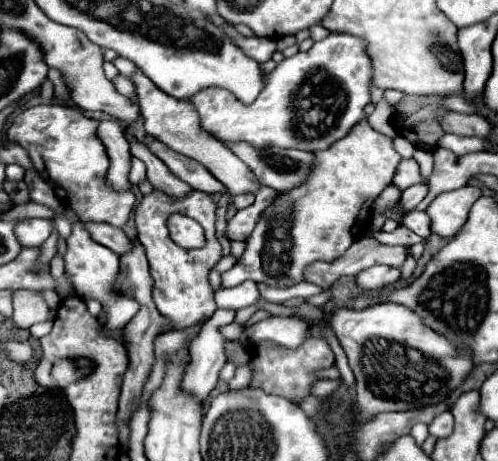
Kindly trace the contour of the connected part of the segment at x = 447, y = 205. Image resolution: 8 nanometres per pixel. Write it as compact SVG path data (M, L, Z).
M462 186L458 190L438 194L426 214L430 216L430 230L442 238L452 238L466 222L472 204L482 196L476 186Z

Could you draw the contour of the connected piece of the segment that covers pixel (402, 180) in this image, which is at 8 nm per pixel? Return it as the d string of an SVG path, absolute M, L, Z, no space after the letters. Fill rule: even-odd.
M402 158L398 168L396 168L396 174L394 174L394 180L392 180L394 186L398 186L400 190L406 190L414 184L426 184L426 178L420 174L420 166L414 158Z

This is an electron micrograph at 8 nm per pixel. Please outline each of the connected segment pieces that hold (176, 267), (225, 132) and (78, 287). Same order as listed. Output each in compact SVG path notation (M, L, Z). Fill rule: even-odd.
M198 190L186 196L186 200L170 200L170 196L162 196L162 192L152 192L150 196L144 196L136 208L138 240L146 250L146 258L150 262L150 274L154 278L154 304L158 312L164 318L168 318L170 322L168 330L184 330L184 328L198 326L206 322L216 310L214 294L208 284L210 268L222 258L222 246L214 236L214 212L216 212L216 204L212 196ZM174 212L182 212L204 226L208 238L208 244L204 248L186 250L170 240L166 220Z
M328 34L324 40L314 42L308 52L284 58L272 72L268 72L264 76L264 88L252 104L242 104L224 88L204 88L188 100L200 116L200 128L222 144L248 142L254 148L296 148L318 152L346 136L346 132L364 118L364 106L370 102L370 78L372 64L366 54L366 42L350 34Z
M80 220L72 222L72 234L66 240L66 244L68 244L68 250L66 250L64 262L66 262L66 272L74 284L76 294L82 300L98 300L104 306L108 330L124 328L132 320L132 316L139 311L140 305L134 299L128 298L126 294L122 294L120 290L116 290L120 258L114 256L114 252L110 252L108 248L102 248L102 244L94 242L90 238L90 232L84 228Z

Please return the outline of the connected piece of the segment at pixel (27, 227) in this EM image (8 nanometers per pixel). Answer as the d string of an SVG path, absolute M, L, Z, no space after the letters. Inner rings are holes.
M26 218L26 220L18 220L14 234L18 238L18 242L24 248L38 248L46 242L46 238L56 230L56 222L54 220L42 220L42 218Z

